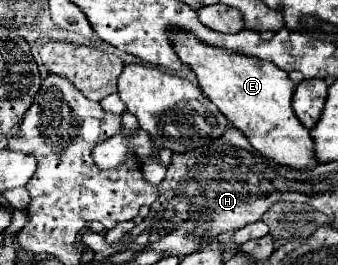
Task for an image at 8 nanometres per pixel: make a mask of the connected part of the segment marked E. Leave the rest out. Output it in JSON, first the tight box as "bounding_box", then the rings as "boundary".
{"bounding_box":[174,33,320,171],"boundary":[[[184,33],[174,37],[174,49],[182,63],[192,67],[206,97],[236,129],[240,129],[248,137],[250,145],[256,151],[290,169],[308,171],[320,165],[314,155],[314,139],[310,137],[310,131],[300,125],[292,109],[294,83],[290,81],[286,71],[270,65],[268,61],[250,61],[250,57],[238,57],[238,53],[210,49],[210,45],[202,45],[200,41],[194,41],[194,37],[186,37]]]}

